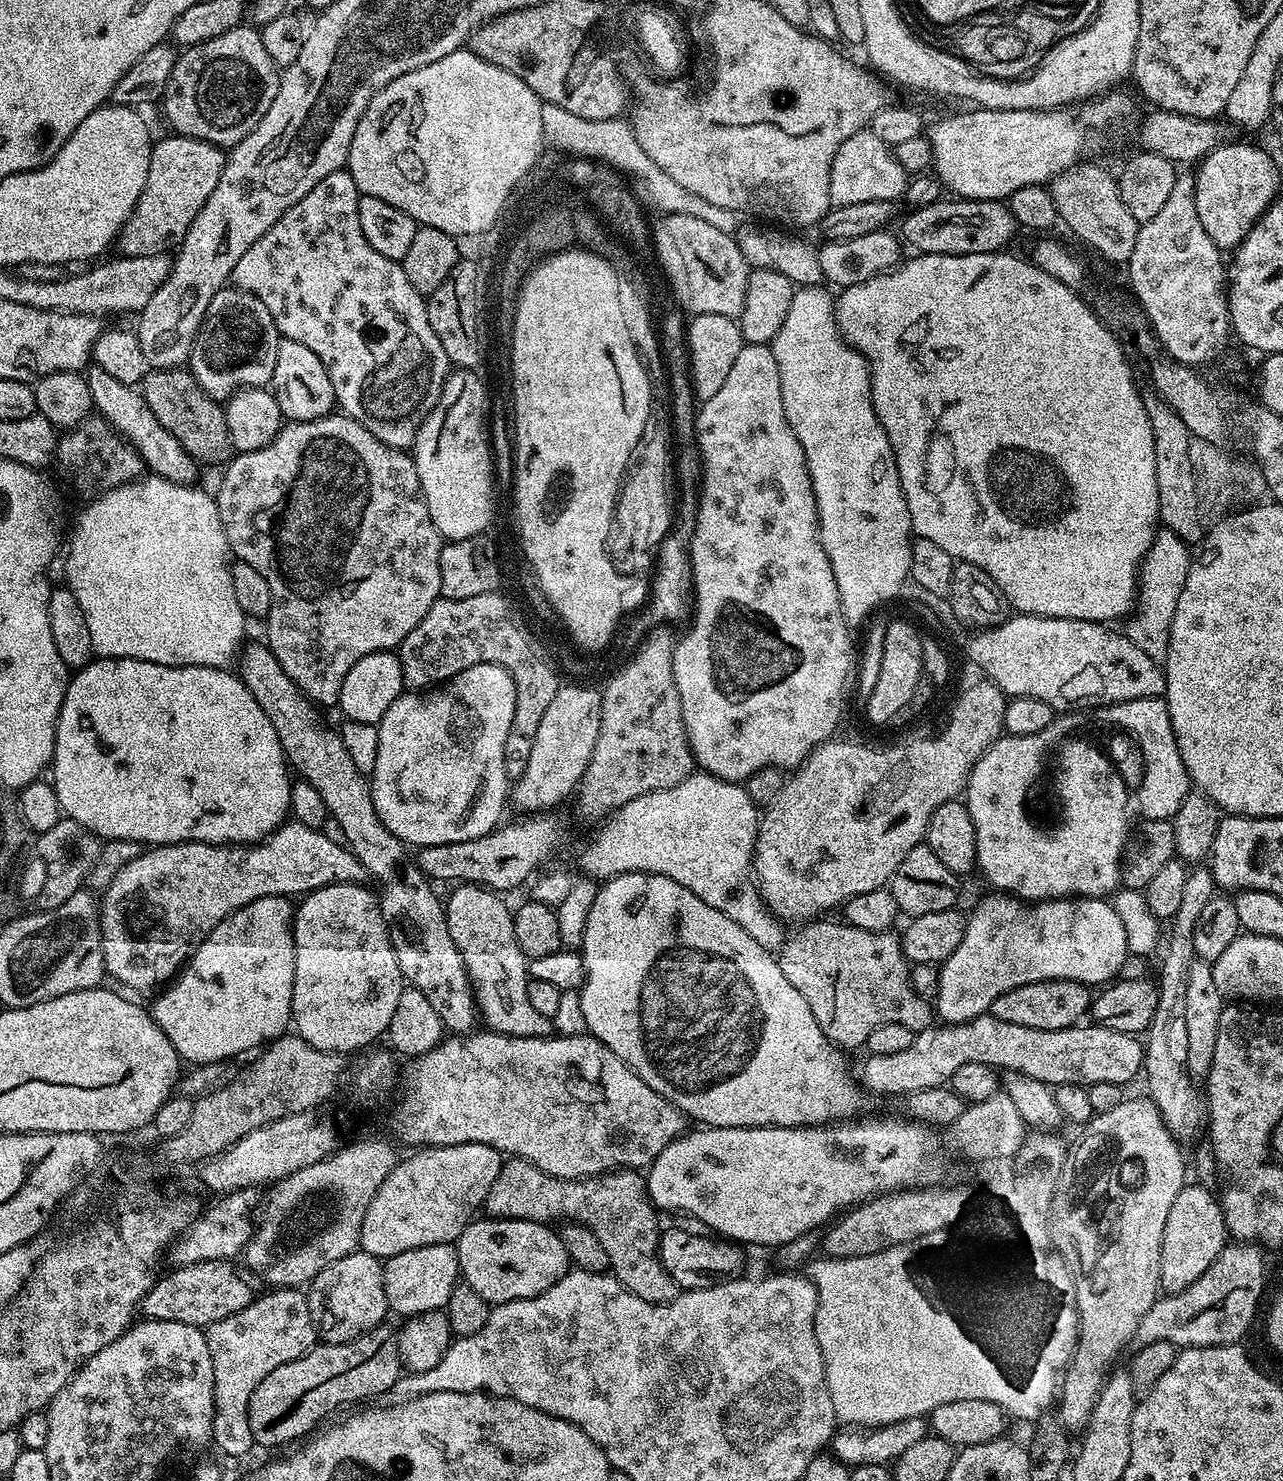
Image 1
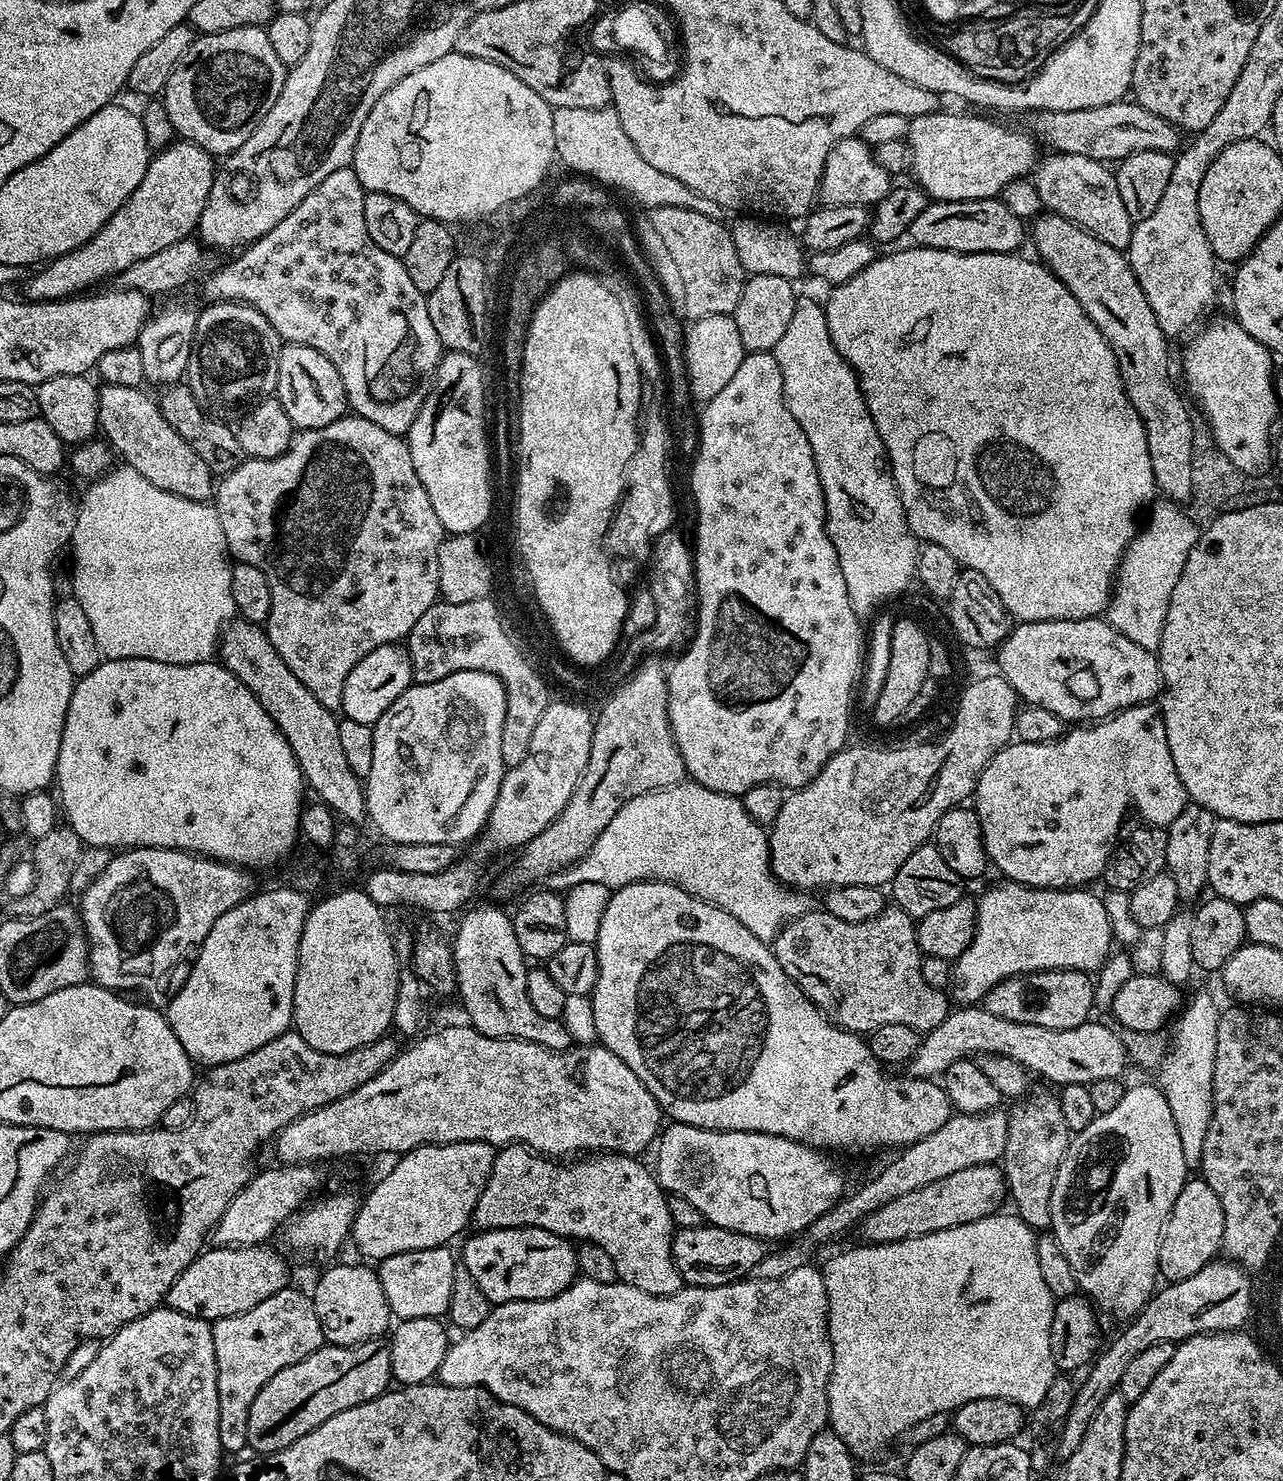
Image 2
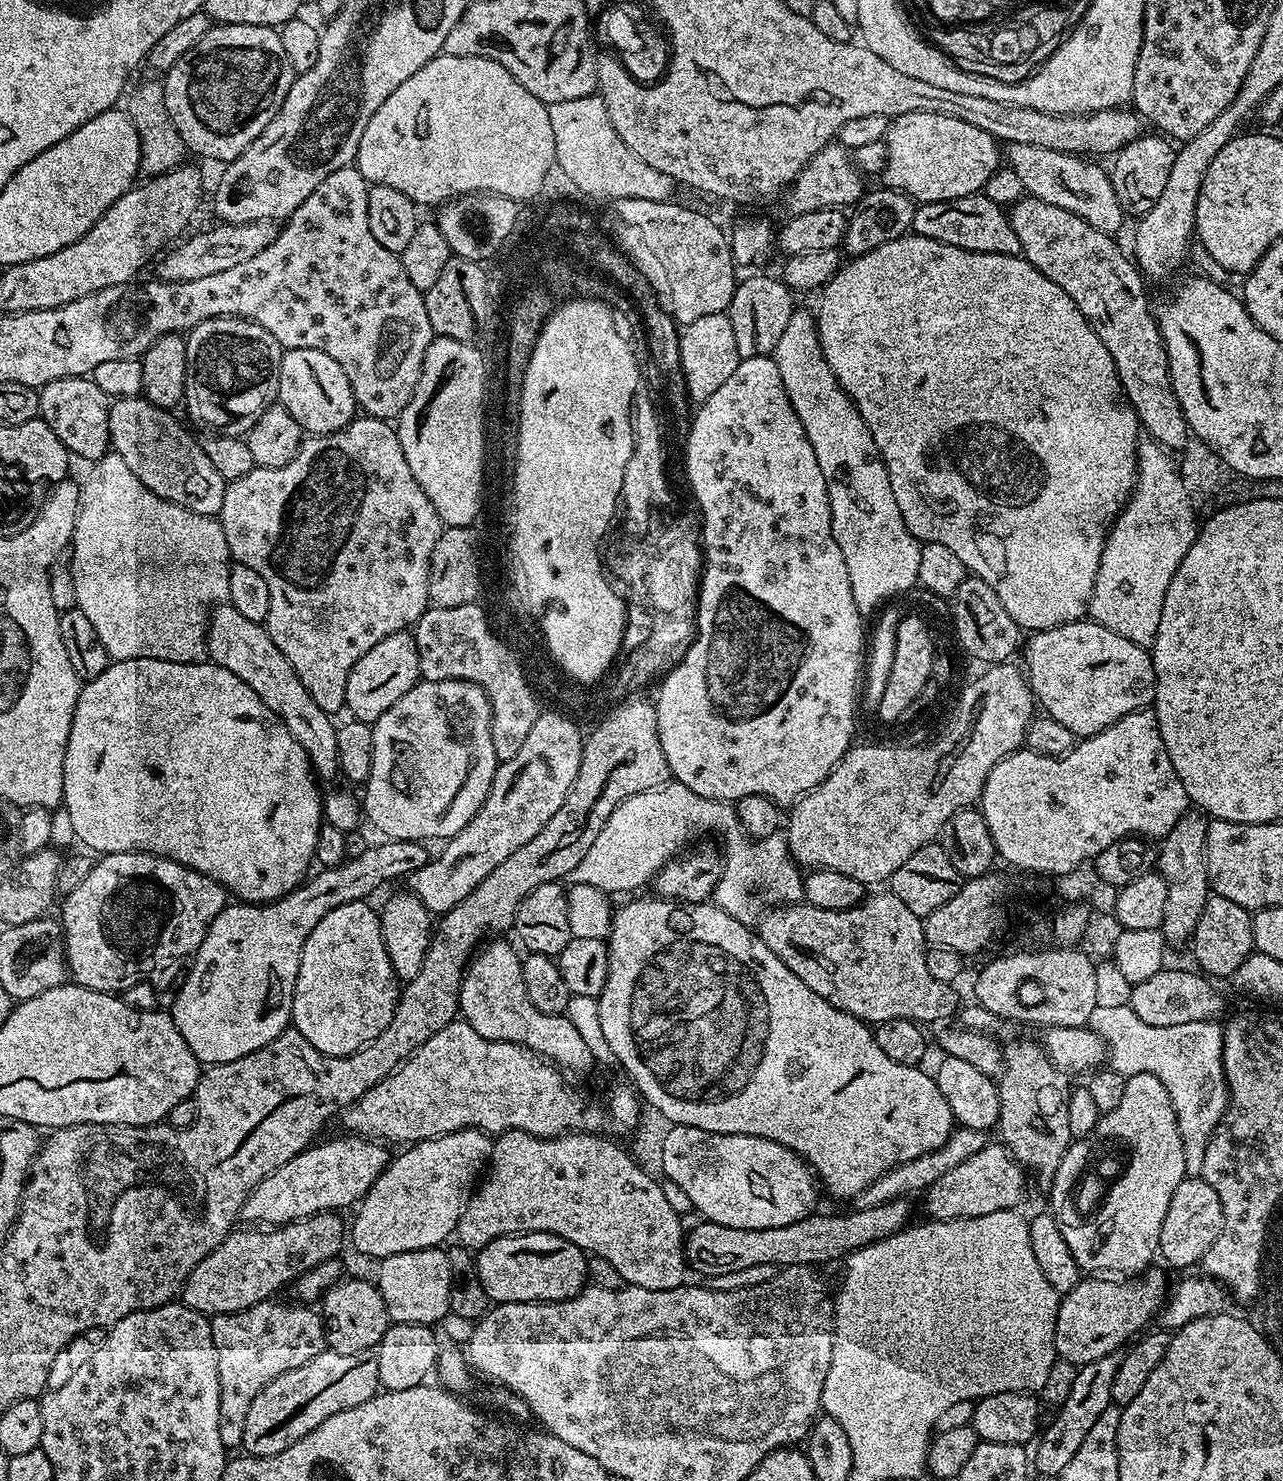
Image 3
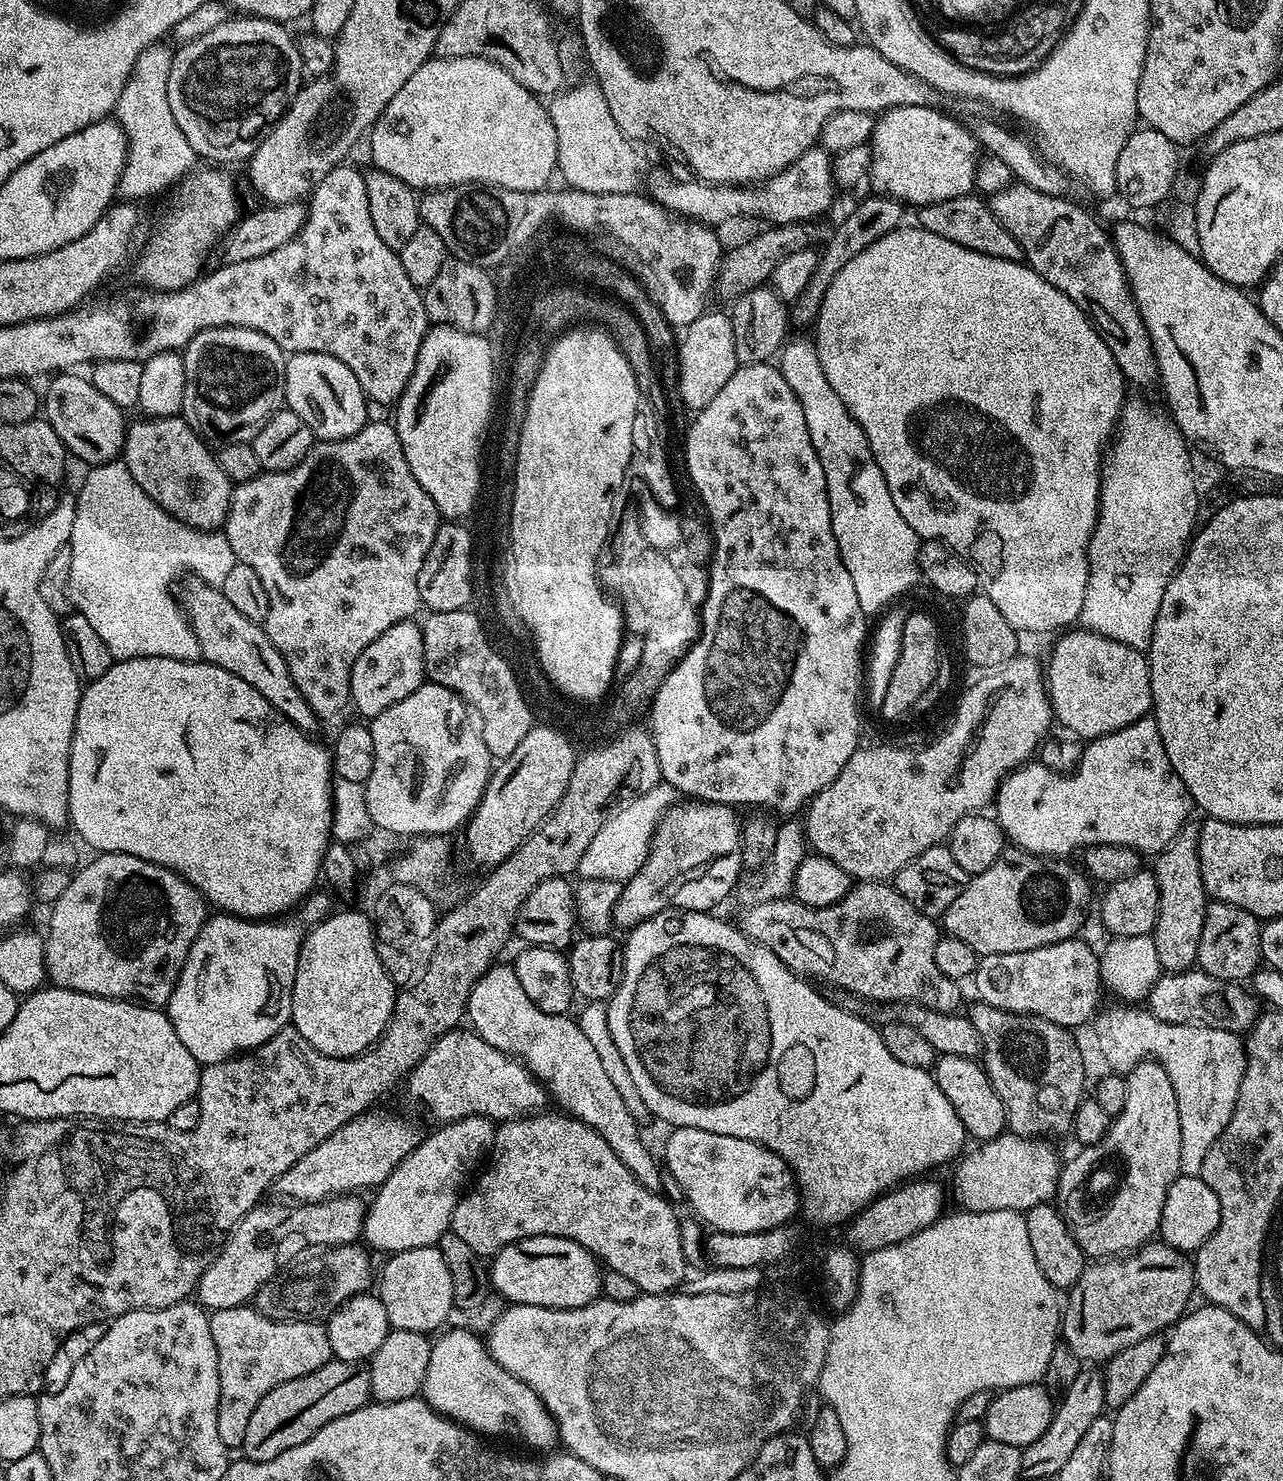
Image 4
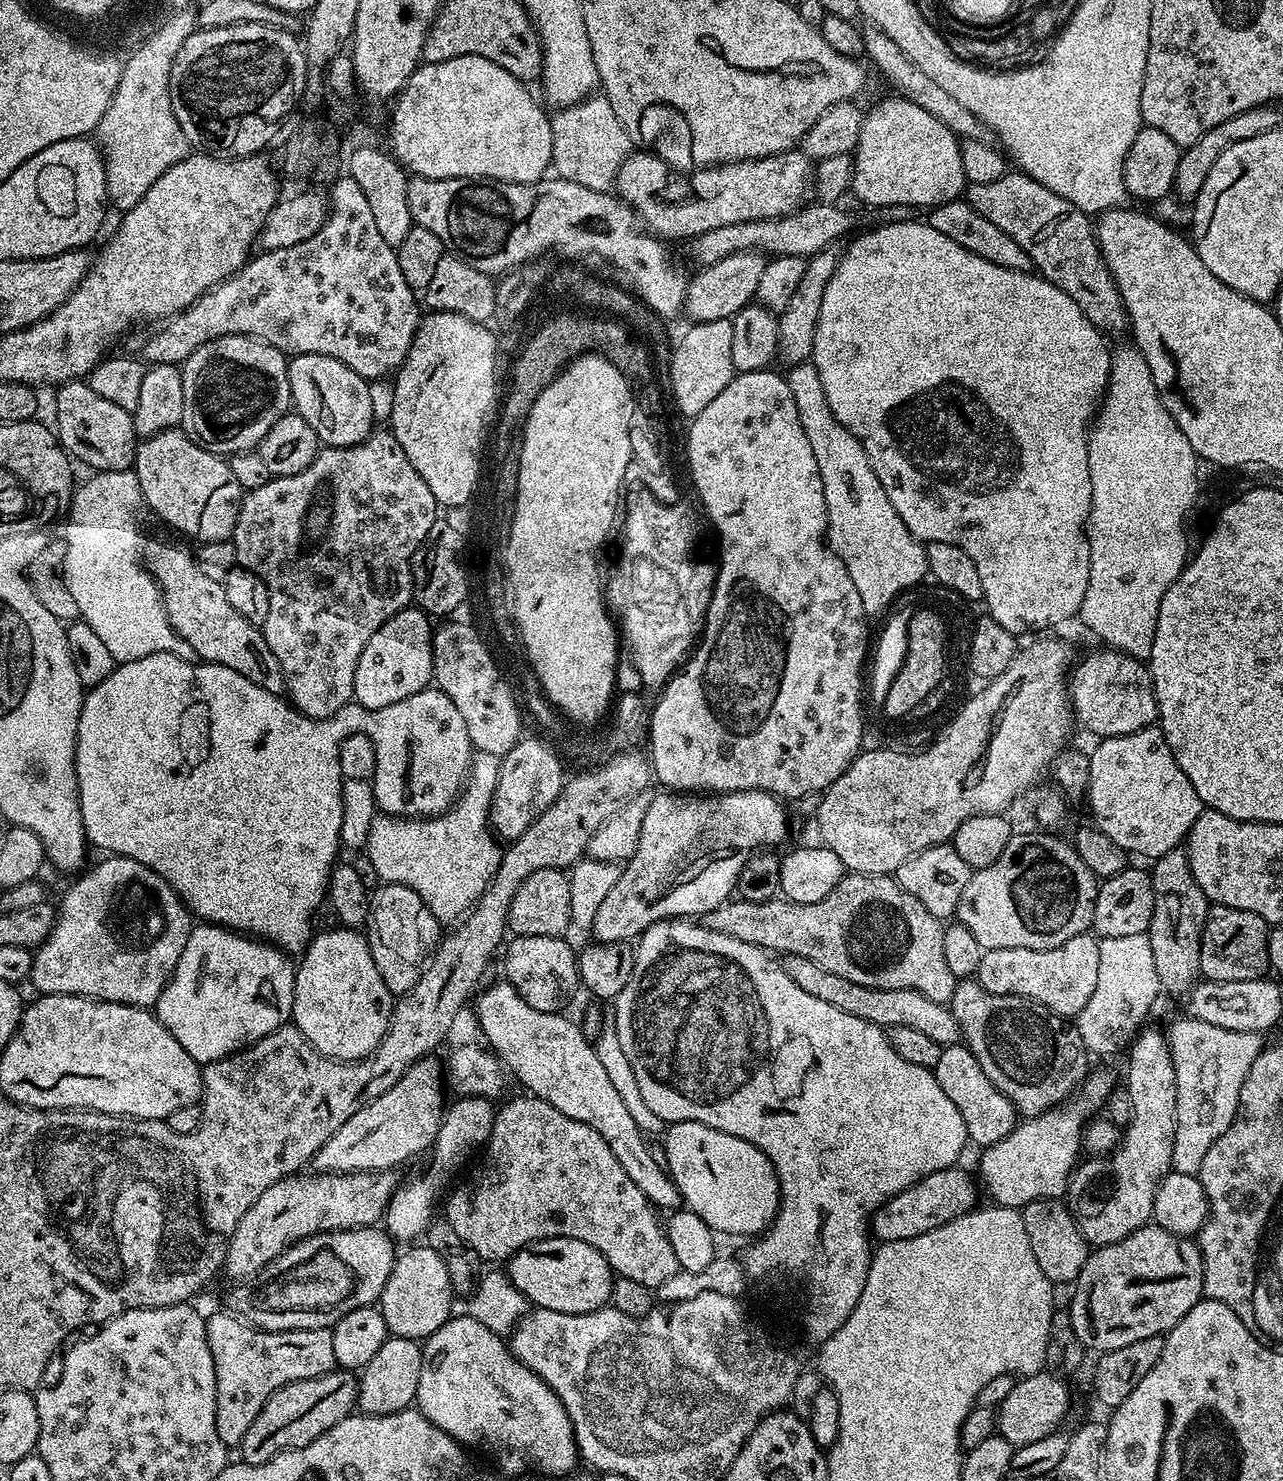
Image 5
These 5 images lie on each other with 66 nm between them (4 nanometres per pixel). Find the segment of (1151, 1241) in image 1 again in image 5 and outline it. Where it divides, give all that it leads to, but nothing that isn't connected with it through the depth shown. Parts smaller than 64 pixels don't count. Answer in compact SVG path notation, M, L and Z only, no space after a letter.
M1144 1026L1135 1033L1128 1054L1128 1081L1126 1087L1132 1103L1132 1121L1123 1129L1120 1144L1114 1152L1101 1154L1077 1163L1068 1177L1066 1203L1076 1220L1078 1230L1088 1239L1089 1245L1113 1244L1152 1220L1154 1194L1167 1172L1173 1171L1174 1130L1176 1129L1176 1075L1167 1035L1156 1028Z

